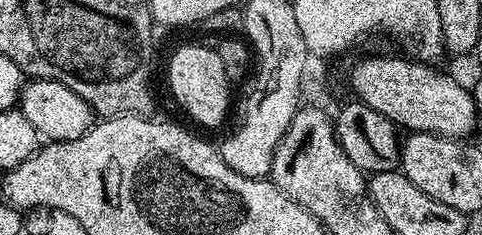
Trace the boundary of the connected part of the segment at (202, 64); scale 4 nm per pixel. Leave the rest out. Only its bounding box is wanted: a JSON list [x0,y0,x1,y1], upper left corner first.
[167,45,231,129]

